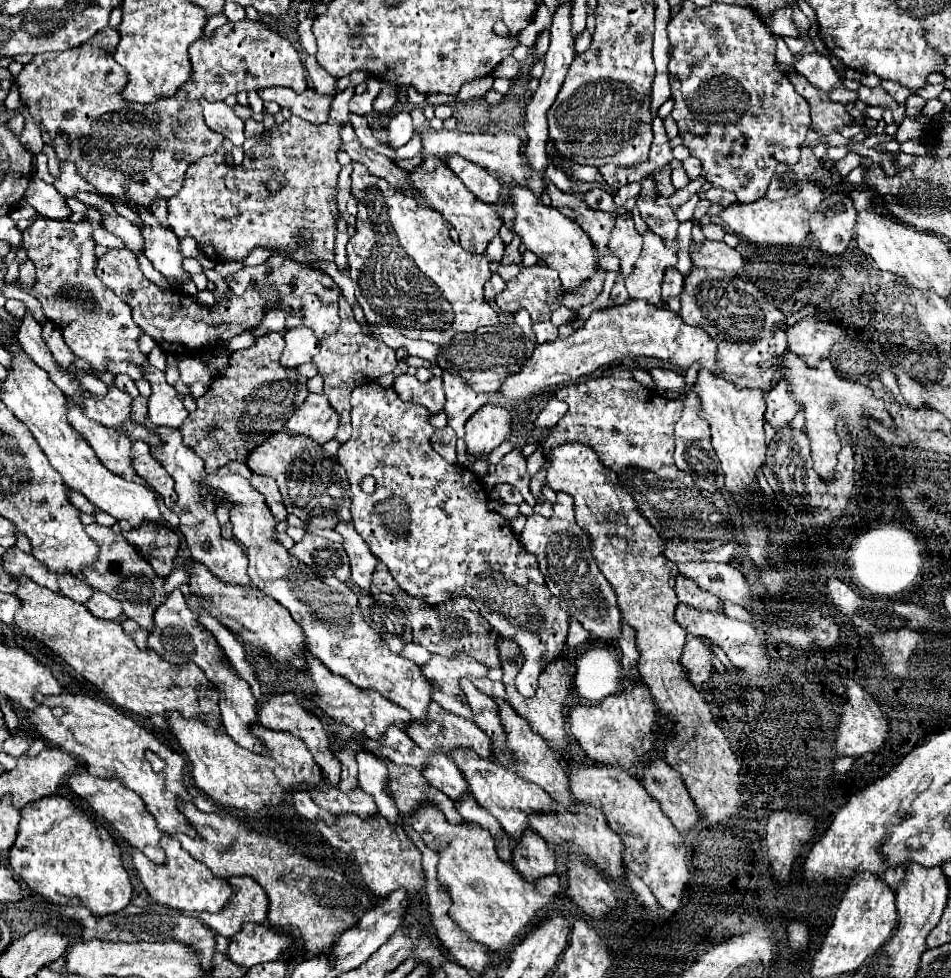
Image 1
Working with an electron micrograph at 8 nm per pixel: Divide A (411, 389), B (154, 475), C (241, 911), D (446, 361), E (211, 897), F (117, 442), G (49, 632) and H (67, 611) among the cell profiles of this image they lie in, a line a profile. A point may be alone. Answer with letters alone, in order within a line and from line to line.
A
B
C
D
E
F
G H

